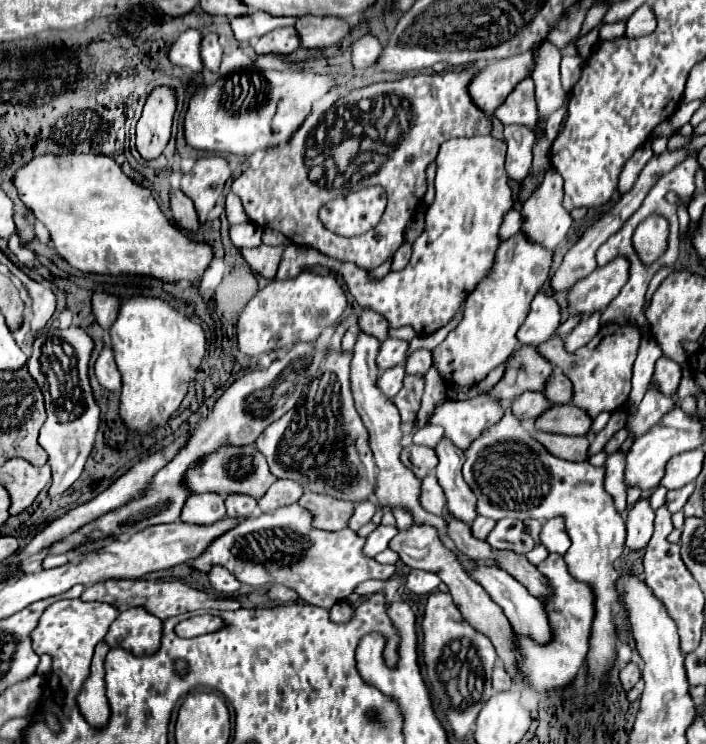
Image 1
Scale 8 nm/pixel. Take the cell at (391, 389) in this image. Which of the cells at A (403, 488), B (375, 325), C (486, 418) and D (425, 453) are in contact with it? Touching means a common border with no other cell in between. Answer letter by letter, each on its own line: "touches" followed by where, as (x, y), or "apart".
A: touches (380, 389)
B: apart
C: apart
D: apart

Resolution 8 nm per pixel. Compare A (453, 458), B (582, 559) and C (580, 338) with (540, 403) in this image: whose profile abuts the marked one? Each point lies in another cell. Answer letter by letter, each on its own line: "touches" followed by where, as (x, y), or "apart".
A: apart
B: touches (514, 414)
C: apart

